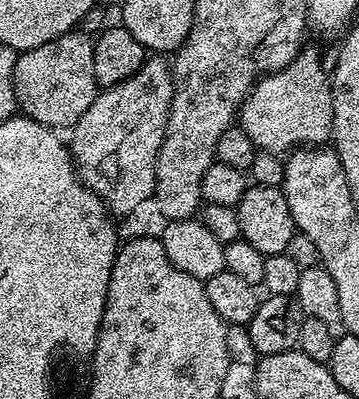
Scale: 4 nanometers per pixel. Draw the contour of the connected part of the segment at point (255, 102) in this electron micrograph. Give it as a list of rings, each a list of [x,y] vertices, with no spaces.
[[[306,45],[281,70],[257,82],[239,111],[239,125],[258,150],[284,155],[298,148],[313,148],[330,141],[333,132],[333,83],[323,70],[322,51]]]

